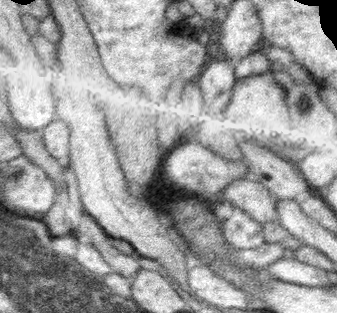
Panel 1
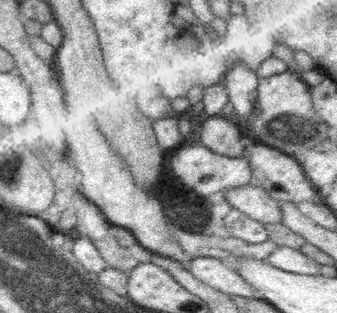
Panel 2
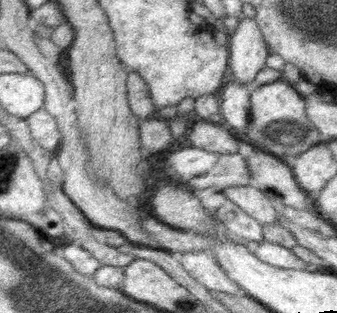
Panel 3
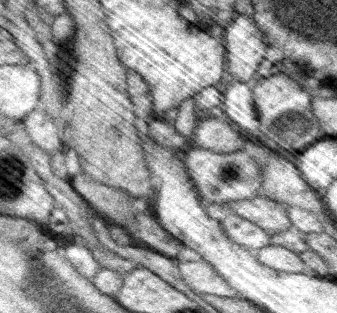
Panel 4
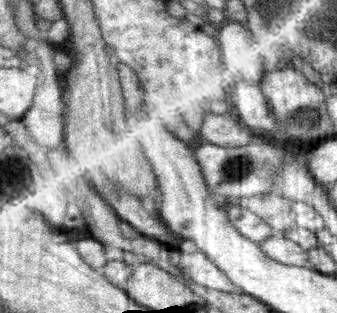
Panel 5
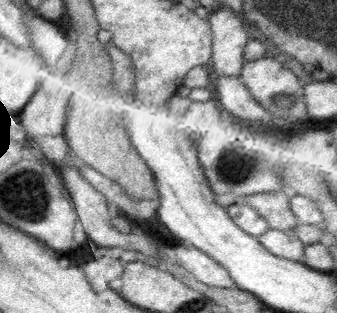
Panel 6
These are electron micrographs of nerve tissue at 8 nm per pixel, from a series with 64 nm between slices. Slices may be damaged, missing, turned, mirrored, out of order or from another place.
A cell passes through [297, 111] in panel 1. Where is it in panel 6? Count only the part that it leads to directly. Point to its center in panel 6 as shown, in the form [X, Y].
[323, 100]

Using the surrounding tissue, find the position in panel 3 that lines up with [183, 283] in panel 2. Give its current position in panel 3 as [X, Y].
[176, 279]

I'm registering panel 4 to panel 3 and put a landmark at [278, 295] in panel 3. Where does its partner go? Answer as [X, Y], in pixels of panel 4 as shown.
[280, 301]

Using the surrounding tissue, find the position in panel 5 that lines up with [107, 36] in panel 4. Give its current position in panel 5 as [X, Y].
[98, 37]

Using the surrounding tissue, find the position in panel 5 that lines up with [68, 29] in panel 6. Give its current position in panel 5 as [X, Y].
[76, 47]

